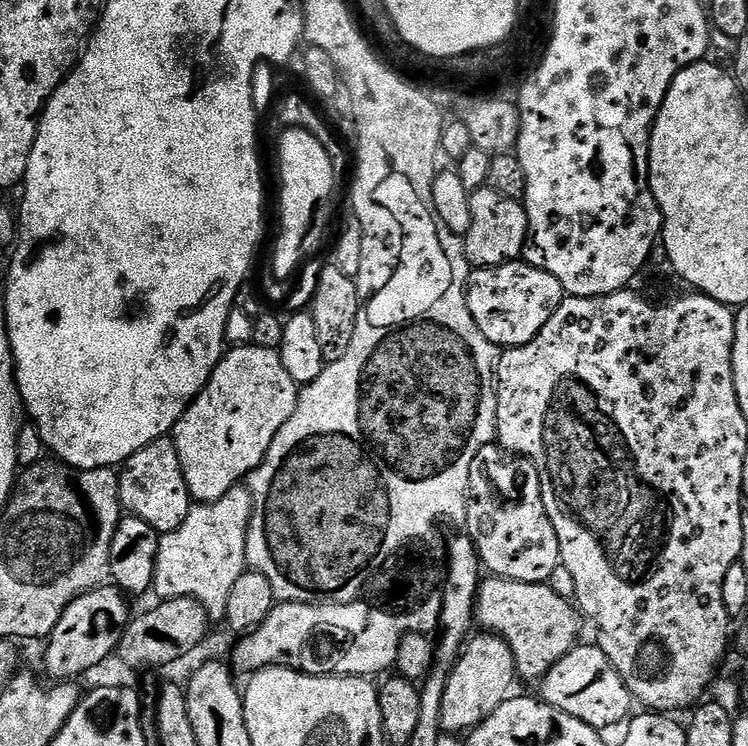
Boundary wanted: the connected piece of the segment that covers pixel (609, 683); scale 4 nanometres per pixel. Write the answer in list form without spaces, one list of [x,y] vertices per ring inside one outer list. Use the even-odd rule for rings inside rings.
[[[577,643],[575,648],[571,648],[566,658],[559,660],[539,681],[539,699],[597,730],[612,728],[620,723],[623,725],[633,711],[634,697],[604,651],[595,643],[584,643]]]

